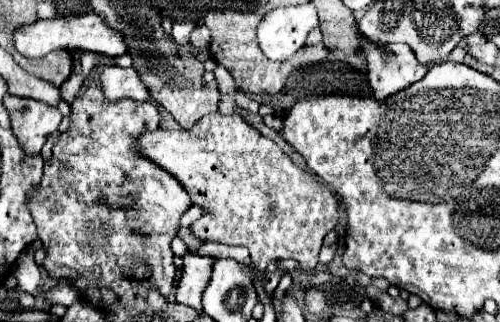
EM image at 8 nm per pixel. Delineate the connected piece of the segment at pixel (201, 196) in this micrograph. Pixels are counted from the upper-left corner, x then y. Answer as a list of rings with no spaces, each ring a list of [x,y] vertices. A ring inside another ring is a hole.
[[[219,111],[215,113],[209,113],[205,115],[201,121],[195,123],[193,129],[165,129],[165,127],[159,127],[155,131],[147,131],[143,135],[139,135],[139,141],[135,141],[135,151],[139,151],[139,155],[143,155],[145,159],[151,159],[151,163],[163,167],[169,175],[175,175],[175,179],[179,179],[179,183],[183,183],[183,189],[191,195],[191,203],[193,205],[199,205],[203,207],[203,215],[201,219],[197,219],[193,225],[191,225],[191,231],[201,237],[203,241],[217,241],[217,243],[225,243],[225,245],[243,245],[249,249],[251,253],[251,261],[255,265],[255,269],[259,271],[265,271],[267,263],[271,259],[295,259],[299,261],[299,271],[313,271],[315,265],[317,265],[317,255],[321,251],[321,243],[323,243],[323,237],[335,229],[335,225],[339,223],[339,207],[337,207],[337,199],[335,195],[329,191],[329,187],[325,183],[321,183],[313,173],[301,169],[289,155],[283,153],[283,149],[269,137],[265,137],[261,131],[257,131],[251,123],[247,123],[241,115],[223,115]],[[275,205],[275,215],[269,213],[269,207]]]

